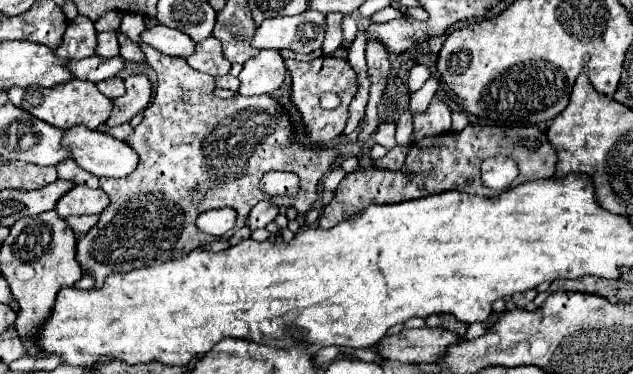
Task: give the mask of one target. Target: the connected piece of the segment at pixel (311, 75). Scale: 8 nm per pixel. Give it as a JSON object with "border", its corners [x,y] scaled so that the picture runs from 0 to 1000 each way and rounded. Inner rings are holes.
{"border":[[[506,150],[493,166],[471,166],[471,160],[449,160],[458,209],[461,209],[461,241],[458,241],[458,267],[474,299],[474,321],[480,337],[480,358],[487,374],[499,385],[518,385],[521,374],[534,369],[540,358],[547,321],[550,321],[550,283],[556,262],[566,246],[566,203],[559,182],[550,171],[550,160],[528,155],[528,150]],[[512,246],[531,246],[540,262],[540,278],[531,294],[512,294],[506,283],[506,251]]]}

